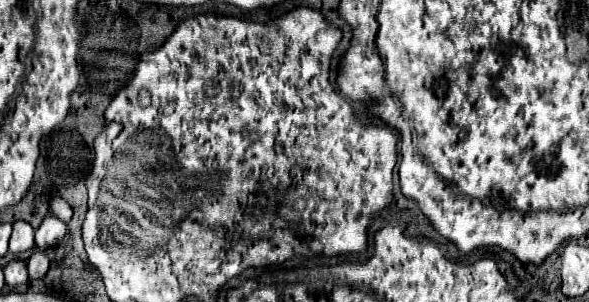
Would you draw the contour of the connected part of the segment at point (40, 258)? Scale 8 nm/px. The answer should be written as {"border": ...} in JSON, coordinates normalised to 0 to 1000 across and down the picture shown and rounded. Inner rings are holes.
{"border":[[[58,838],[51,858],[48,858],[48,904],[51,904],[51,924],[71,924],[78,904],[81,904],[81,851],[75,838]]]}

